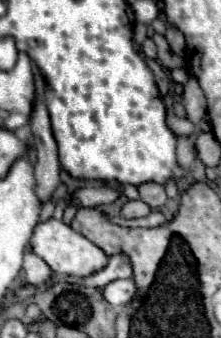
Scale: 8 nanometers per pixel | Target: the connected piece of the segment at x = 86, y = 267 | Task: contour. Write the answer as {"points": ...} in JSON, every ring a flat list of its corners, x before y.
{"points":[[53,217,49,221,37,223,37,227,33,229,33,235,31,235,29,245,31,245,33,253,37,257,41,257,51,267,51,271,57,273,57,275,87,277,87,275,99,271,101,267,105,267,105,263,107,263,107,255,97,245,93,245,81,233,73,231,69,225,65,225,59,219,53,219]]}

